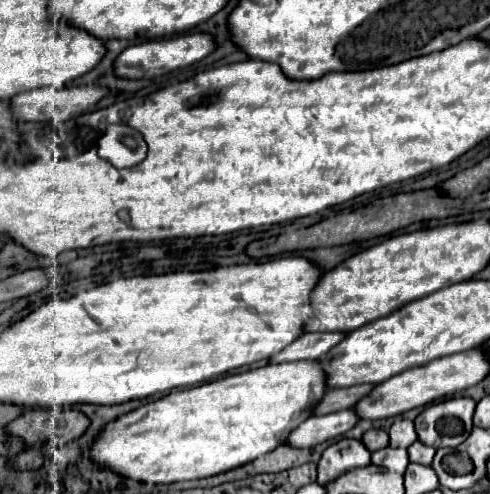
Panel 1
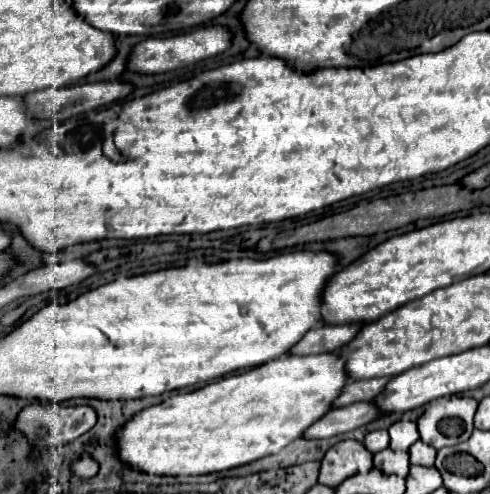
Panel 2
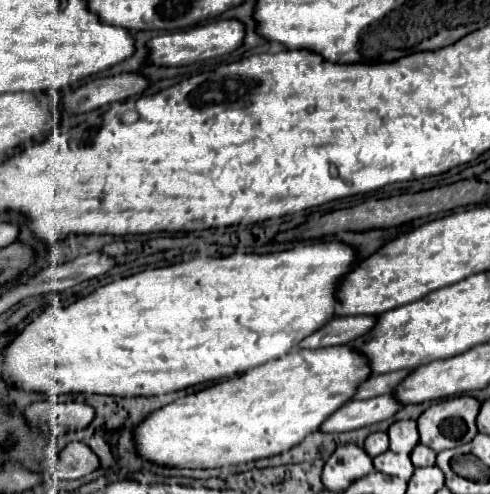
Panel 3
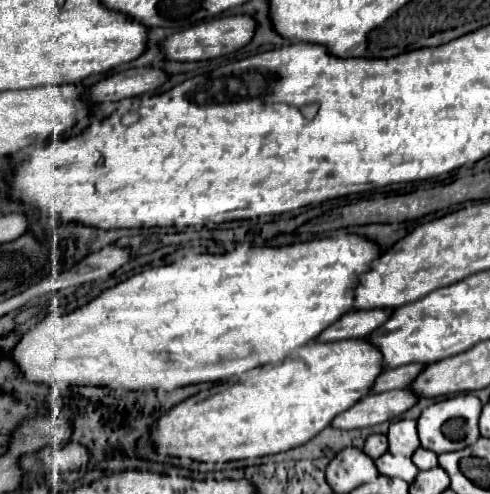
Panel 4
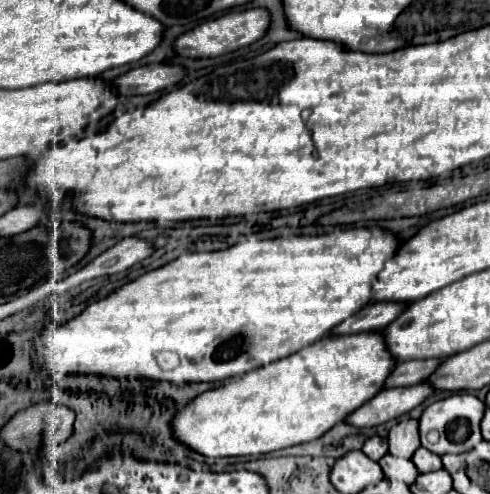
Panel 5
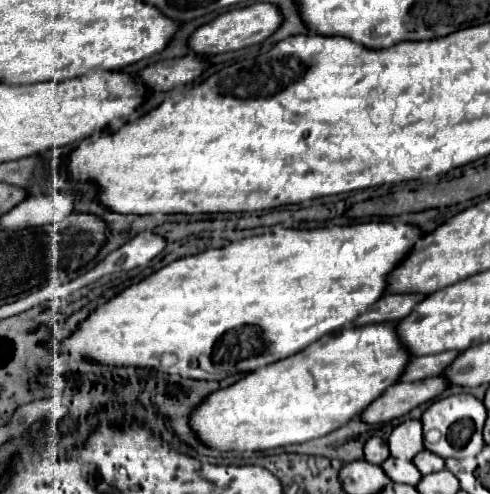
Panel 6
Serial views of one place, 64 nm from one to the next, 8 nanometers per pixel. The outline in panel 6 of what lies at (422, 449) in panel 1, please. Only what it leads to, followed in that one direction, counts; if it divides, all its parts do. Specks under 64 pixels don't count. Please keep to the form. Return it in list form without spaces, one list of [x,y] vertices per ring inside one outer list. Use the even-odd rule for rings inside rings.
[[[422,450],[422,452],[414,458],[414,464],[416,464],[416,468],[420,470],[420,474],[424,474],[424,476],[426,476],[426,474],[432,474],[432,472],[440,472],[440,470],[446,468],[444,460],[442,460],[440,456],[428,452],[428,450]]]

